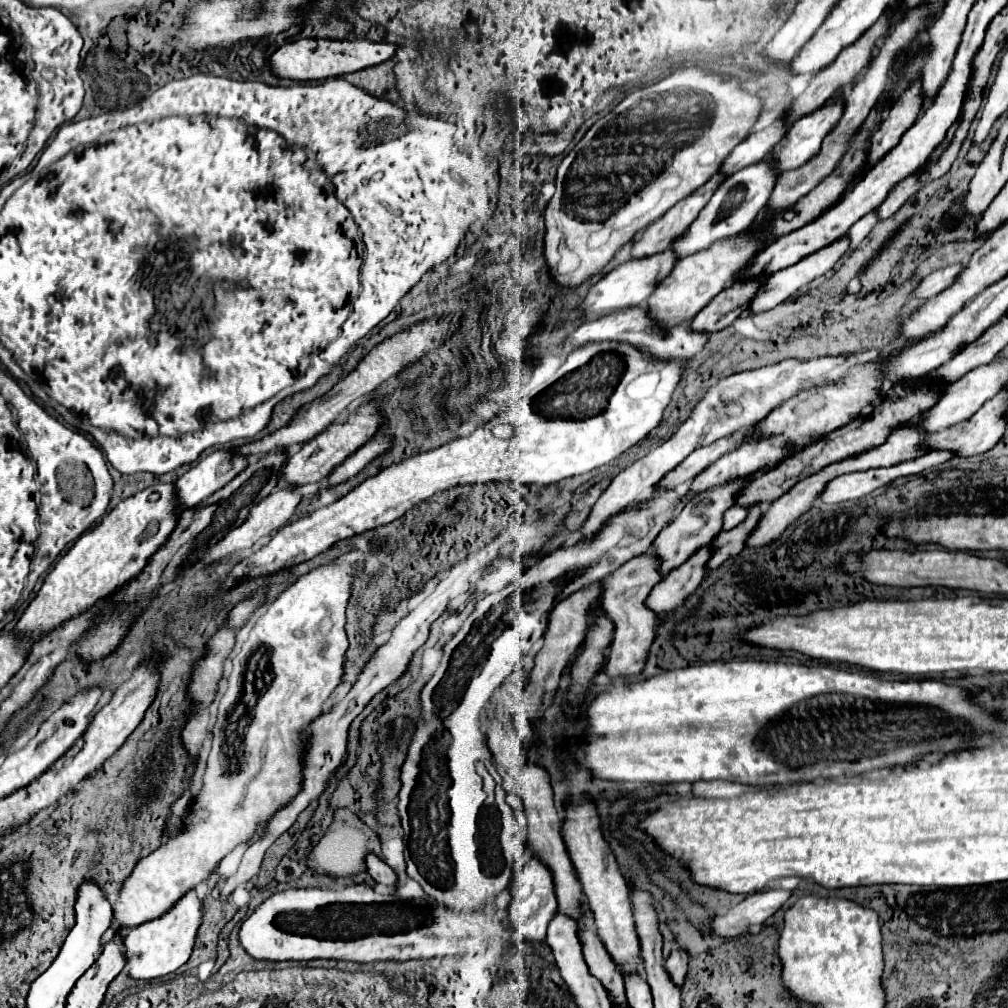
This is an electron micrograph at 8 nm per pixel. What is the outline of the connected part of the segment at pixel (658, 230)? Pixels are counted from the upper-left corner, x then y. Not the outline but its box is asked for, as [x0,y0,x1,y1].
[632,171,728,257]

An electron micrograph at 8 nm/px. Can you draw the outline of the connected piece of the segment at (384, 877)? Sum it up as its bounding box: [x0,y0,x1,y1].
[366,853,396,887]

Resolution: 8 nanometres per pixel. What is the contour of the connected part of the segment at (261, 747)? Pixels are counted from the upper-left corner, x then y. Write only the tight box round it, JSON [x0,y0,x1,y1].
[112,541,378,935]

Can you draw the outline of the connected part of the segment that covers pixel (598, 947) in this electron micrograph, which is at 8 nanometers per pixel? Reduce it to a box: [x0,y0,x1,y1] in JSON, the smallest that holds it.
[578,905,626,1005]

